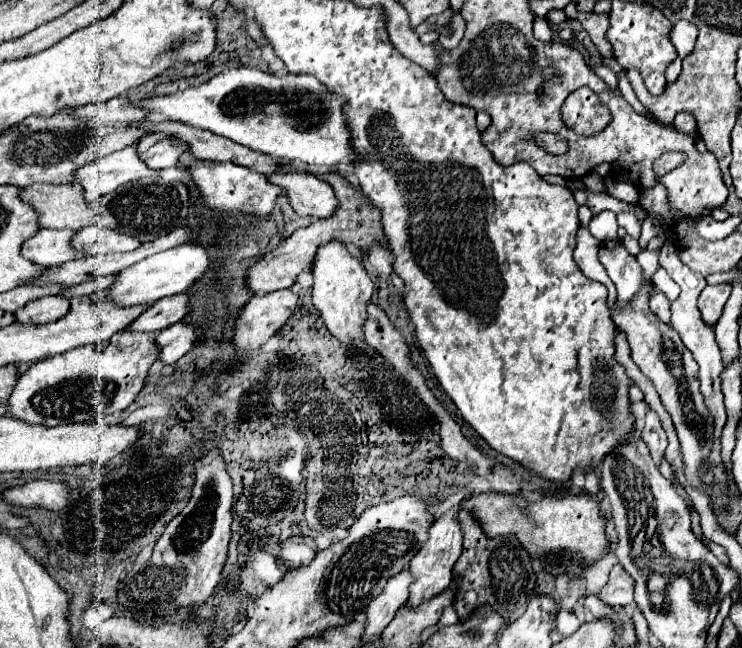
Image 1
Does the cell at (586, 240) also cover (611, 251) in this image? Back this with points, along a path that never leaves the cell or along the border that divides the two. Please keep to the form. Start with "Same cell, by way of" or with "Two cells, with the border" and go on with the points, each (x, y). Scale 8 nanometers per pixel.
Two cells, with the border (601, 243), (598, 260), (601, 262), (603, 269), (608, 273), (610, 280), (615, 284), (618, 306)

